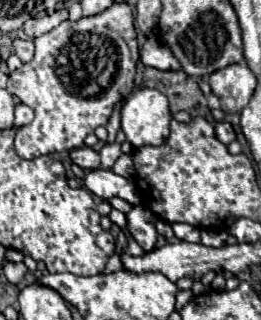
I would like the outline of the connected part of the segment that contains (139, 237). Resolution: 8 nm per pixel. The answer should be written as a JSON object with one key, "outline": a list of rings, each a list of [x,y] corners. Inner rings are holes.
{"outline":[[[134,206],[126,214],[126,218],[128,218],[128,228],[130,228],[130,234],[134,236],[134,240],[146,252],[152,252],[156,248],[156,242],[158,242],[158,232],[154,226],[156,216],[146,206]]]}

